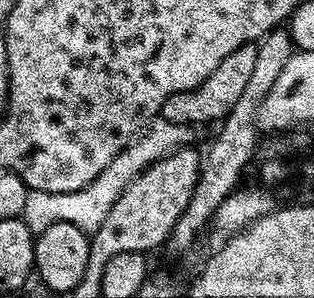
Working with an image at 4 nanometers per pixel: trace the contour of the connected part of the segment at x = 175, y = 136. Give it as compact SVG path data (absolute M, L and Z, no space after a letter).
M166 120L156 121L145 133L142 133L132 144L124 148L115 158L107 164L106 169L102 170L87 187L73 192L49 192L28 191L28 200L25 204L23 219L27 227L31 229L35 236L40 235L43 230L47 230L55 224L73 224L81 231L92 234L97 232L106 218L107 211L116 202L119 194L130 183L155 161L169 156L176 152L178 148L184 147L193 136L192 127L175 124Z

